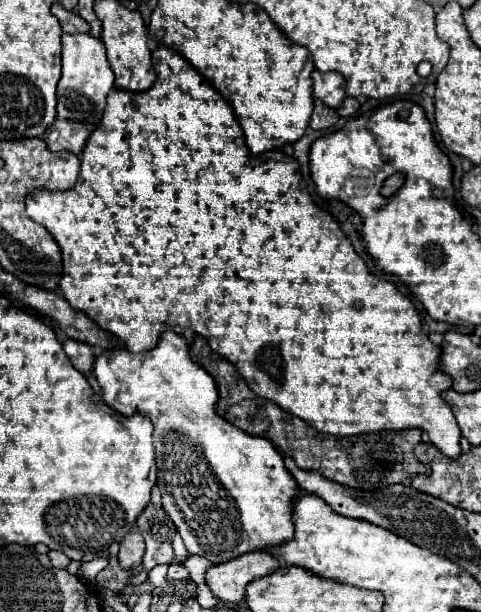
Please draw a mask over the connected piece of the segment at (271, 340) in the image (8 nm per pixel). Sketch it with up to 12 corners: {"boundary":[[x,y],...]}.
{"boundary":[[161,44],[27,194],[129,352],[319,432],[461,430],[411,300]]}

